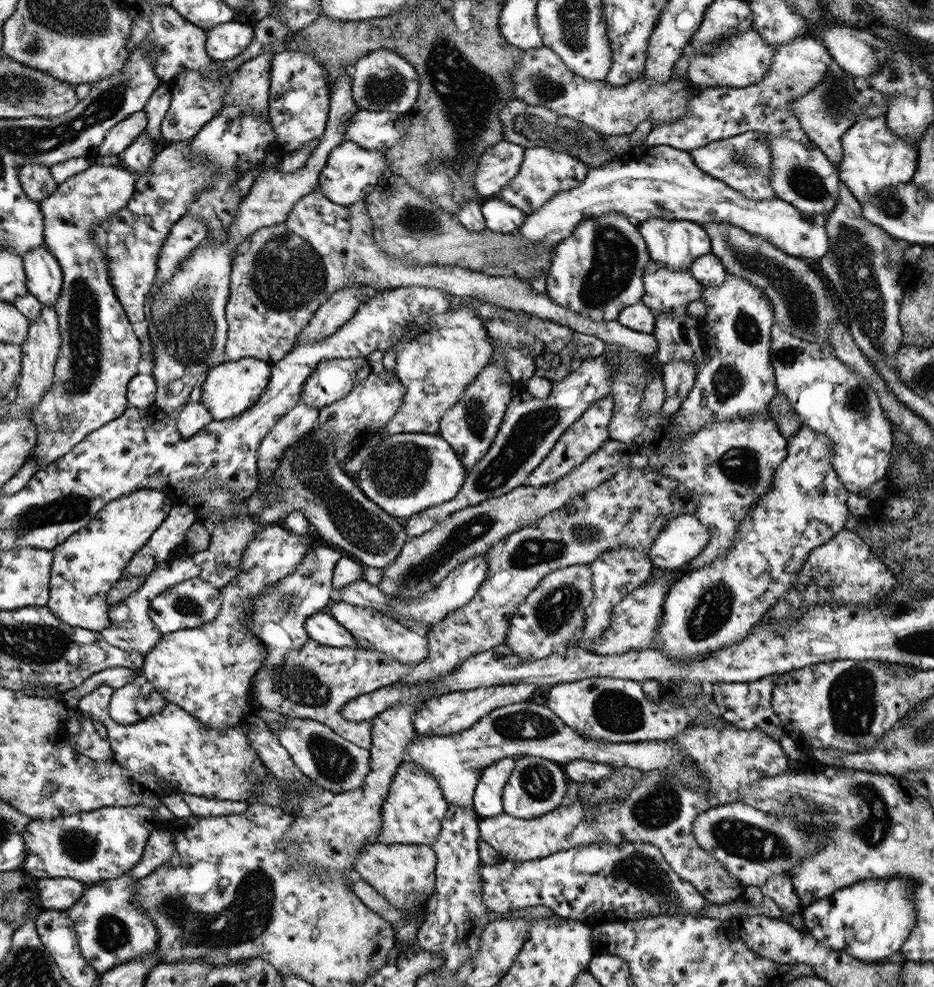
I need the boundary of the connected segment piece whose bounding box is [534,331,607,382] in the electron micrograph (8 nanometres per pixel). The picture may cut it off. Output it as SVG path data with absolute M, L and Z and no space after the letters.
M572 331L572 342L559 353L560 366L552 370L537 368L534 375L548 378L553 382L560 381L568 374L572 362L594 360L604 354L606 349L607 344L600 338Z

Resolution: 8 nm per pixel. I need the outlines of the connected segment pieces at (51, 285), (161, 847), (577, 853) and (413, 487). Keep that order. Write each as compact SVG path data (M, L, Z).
M40 245L23 255L23 266L27 277L27 291L40 300L42 307L55 307L63 292L64 274L58 257Z
M163 828L157 829L151 834L151 840L148 841L143 858L134 868L127 870L125 875L138 879L146 878L158 869L161 864L168 862L175 850L172 835Z
M599 844L562 850L531 861L502 860L478 869L482 903L501 915L532 906L546 906L555 915L596 928L606 923L638 921L659 915L698 913L706 900L666 862L656 846Z
M402 433L386 436L356 475L363 493L399 521L452 500L468 474L459 455L440 434Z

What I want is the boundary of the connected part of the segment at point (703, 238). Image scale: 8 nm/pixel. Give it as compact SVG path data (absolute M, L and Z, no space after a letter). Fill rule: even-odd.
M649 218L641 222L638 228L646 241L650 258L658 266L663 266L668 270L688 270L693 260L711 252L711 240L708 233L694 221Z

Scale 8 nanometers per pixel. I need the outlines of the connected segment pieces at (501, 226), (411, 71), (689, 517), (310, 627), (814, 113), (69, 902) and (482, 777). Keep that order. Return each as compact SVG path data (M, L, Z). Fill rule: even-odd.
M492 197L482 200L481 211L485 228L495 233L512 233L524 224L526 215L505 200Z
M380 48L360 58L351 75L352 95L359 110L388 111L408 114L413 109L420 92L419 76L415 65L402 58L398 52Z
M678 514L663 526L648 557L657 567L680 570L708 546L709 540L710 533L696 514Z
M328 611L312 613L306 620L306 629L310 640L323 643L324 646L358 648L353 634L338 624Z
M836 61L831 62L831 69L820 84L812 91L802 95L798 99L789 102L789 109L798 117L801 127L806 131L809 139L815 144L827 157L830 162L839 164L843 157L843 148L841 145L842 135L856 122L855 114L851 114L851 102L858 92L861 84L853 76L847 76Z
M74 878L37 879L41 908L68 911L76 904L87 885Z
M503 758L479 774L474 794L474 811L478 819L495 818L504 813L502 792L514 768L514 758Z

